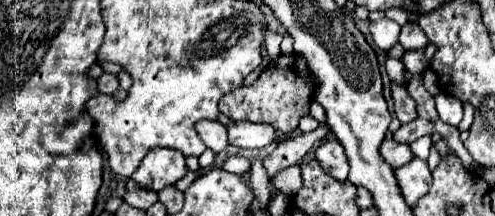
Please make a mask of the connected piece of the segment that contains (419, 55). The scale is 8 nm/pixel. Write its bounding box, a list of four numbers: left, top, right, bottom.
[403,50,427,76]

